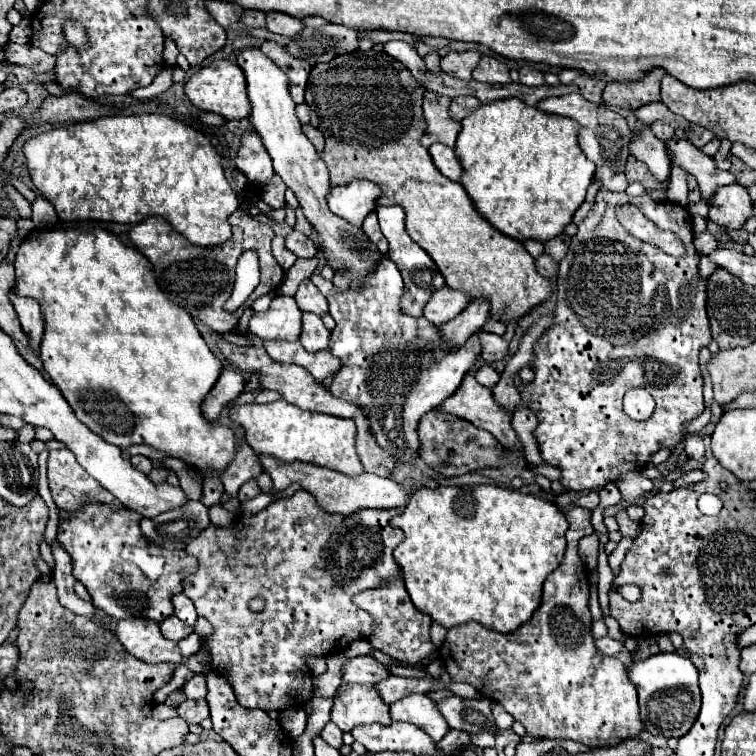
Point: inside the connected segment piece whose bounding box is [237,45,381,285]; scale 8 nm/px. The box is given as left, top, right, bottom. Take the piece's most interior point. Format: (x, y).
(295, 160)

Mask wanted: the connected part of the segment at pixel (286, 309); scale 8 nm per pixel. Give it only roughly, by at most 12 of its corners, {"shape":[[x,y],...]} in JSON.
{"shape":[[277,295],[247,329],[261,341],[297,341],[301,309]]}

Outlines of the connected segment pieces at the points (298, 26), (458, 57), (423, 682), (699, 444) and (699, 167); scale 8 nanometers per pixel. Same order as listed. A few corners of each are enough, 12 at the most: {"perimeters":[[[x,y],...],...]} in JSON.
{"perimeters":[[[279,11],[267,13],[271,33],[295,37],[305,25]],[[479,51],[447,53],[441,69],[457,79],[471,79]],[[389,677],[379,683],[379,697],[391,705],[411,695],[427,693],[431,681]],[[699,435],[685,439],[689,459],[705,459],[705,443]],[[673,137],[667,149],[697,177],[703,199],[719,185],[735,183],[731,171],[689,141]]]}

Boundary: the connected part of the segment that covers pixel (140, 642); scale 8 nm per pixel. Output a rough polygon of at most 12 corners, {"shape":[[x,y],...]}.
{"shape":[[121,619],[115,635],[145,663],[183,663],[177,643],[147,619]]}

